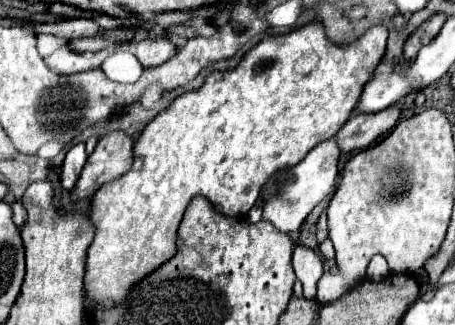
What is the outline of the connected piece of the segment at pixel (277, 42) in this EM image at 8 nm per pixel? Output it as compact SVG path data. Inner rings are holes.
M314 20L302 28L296 28L292 30L290 34L284 34L284 36L266 36L262 42L258 42L250 52L246 52L240 60L240 64L234 68L234 70L228 70L228 72L210 72L204 80L204 84L198 88L198 90L190 90L190 92L184 92L182 96L178 96L166 110L162 110L144 130L142 134L136 138L136 144L134 144L134 164L132 168L122 174L120 178L116 178L114 182L108 182L106 186L102 186L94 196L92 196L92 212L90 212L90 218L96 226L96 236L88 248L88 258L86 258L86 276L84 276L84 286L86 286L86 298L94 300L96 304L104 304L104 306L110 306L110 304L116 304L116 302L122 302L124 296L128 294L130 286L134 286L140 278L144 278L146 274L150 274L152 270L156 270L160 264L164 264L166 260L170 260L174 254L176 254L176 236L178 236L178 226L180 226L180 220L184 216L184 208L190 204L190 200L194 196L206 196L220 212L224 214L240 214L244 216L252 206L254 202L258 200L258 194L264 186L264 182L276 172L276 170L282 170L286 166L294 166L298 162L302 162L302 158L314 148L318 146L320 142L332 138L340 128L342 124L348 120L348 116L352 114L358 98L360 98L360 92L364 88L364 84L372 78L378 62L382 60L384 52L386 52L386 38L388 38L388 28L384 24L376 24L376 26L370 26L360 38L356 38L354 42L350 44L334 44L328 40L326 32L324 32L324 26L320 20Z

